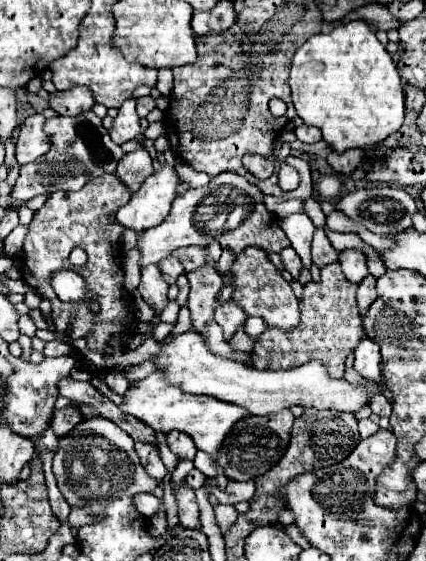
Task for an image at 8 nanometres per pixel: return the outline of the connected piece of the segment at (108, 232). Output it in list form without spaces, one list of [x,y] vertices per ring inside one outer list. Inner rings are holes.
[[[105,174],[79,192],[53,192],[41,210],[35,212],[31,220],[31,230],[23,244],[23,280],[43,298],[47,298],[53,306],[53,322],[55,326],[73,324],[71,334],[61,332],[69,340],[87,340],[89,350],[97,350],[101,354],[113,354],[125,348],[125,338],[133,324],[133,302],[129,292],[125,290],[125,272],[123,272],[123,248],[121,248],[121,234],[125,230],[119,222],[109,222],[109,216],[115,214],[121,206],[125,206],[131,198],[131,192],[121,184],[115,174]],[[73,248],[83,248],[87,252],[85,266],[73,266],[69,262],[69,252]],[[57,270],[73,270],[81,274],[95,298],[101,304],[101,310],[95,314],[85,304],[61,302],[51,286],[51,276]]]

